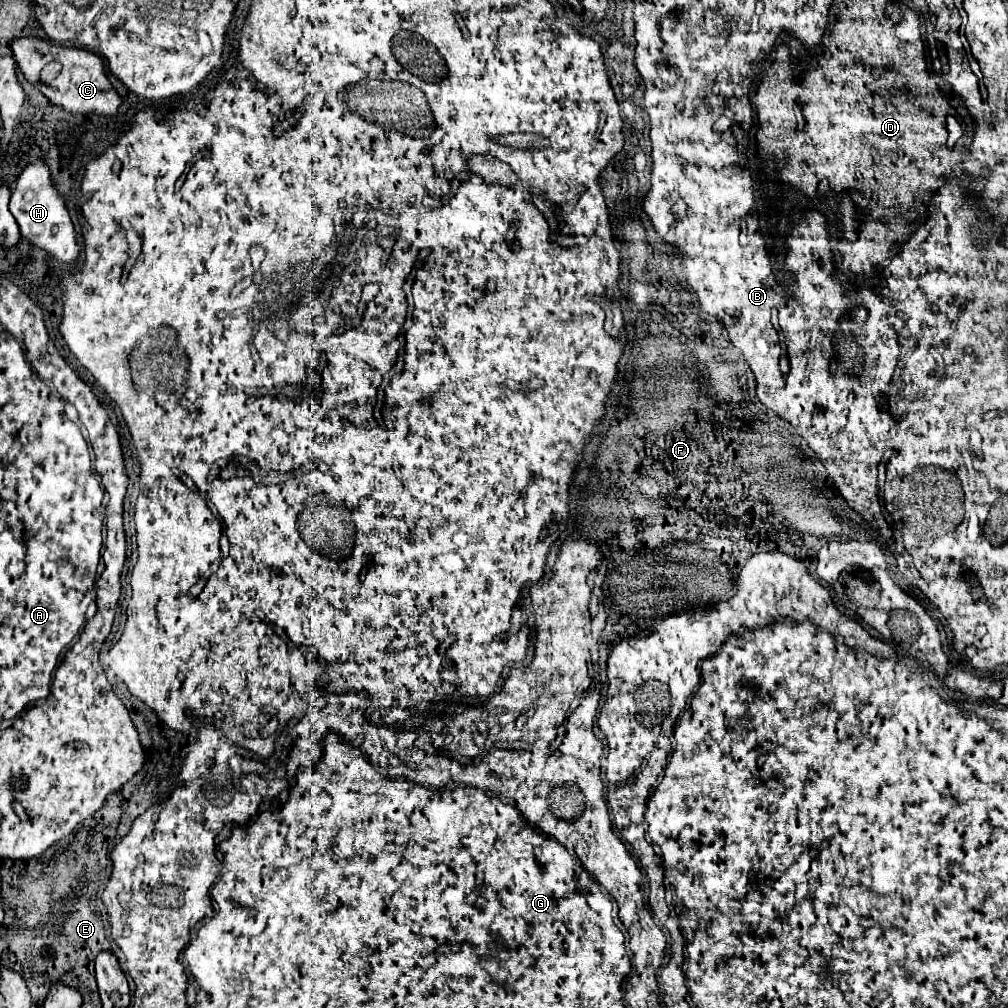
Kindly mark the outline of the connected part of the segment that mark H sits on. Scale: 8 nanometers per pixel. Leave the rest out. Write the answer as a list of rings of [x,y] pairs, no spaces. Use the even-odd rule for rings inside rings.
[[[42,159],[30,161],[24,171],[18,175],[16,187],[10,197],[10,211],[16,217],[22,235],[40,247],[42,251],[54,255],[58,261],[72,265],[78,257],[78,245],[76,245],[76,235],[74,235],[74,225],[70,221],[70,215],[64,207],[62,195],[56,191],[50,171]]]

